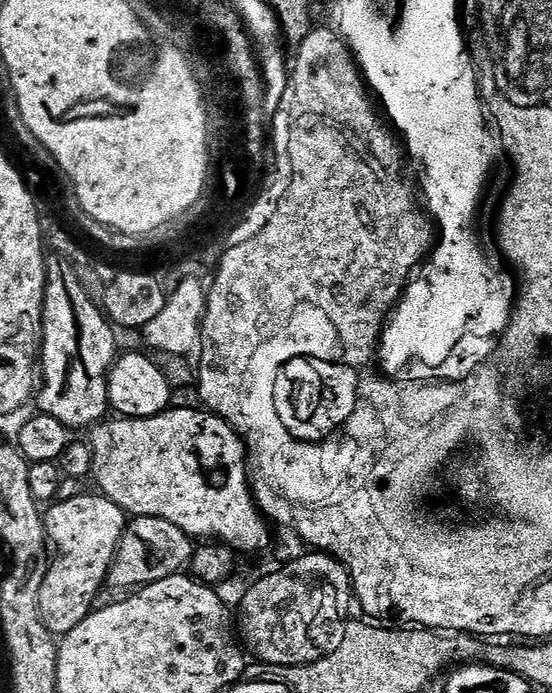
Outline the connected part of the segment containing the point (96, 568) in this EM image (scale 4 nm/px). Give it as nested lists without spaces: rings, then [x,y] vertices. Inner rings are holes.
[[[87,494],[72,498],[70,501],[55,501],[48,512],[43,513],[44,527],[47,529],[47,537],[54,555],[51,557],[51,564],[45,581],[41,588],[41,618],[44,624],[53,634],[63,634],[74,630],[82,618],[86,618],[89,612],[93,611],[97,603],[96,591],[104,584],[104,579],[113,571],[117,563],[117,552],[120,551],[122,541],[125,539],[126,514],[113,500],[103,494]]]

